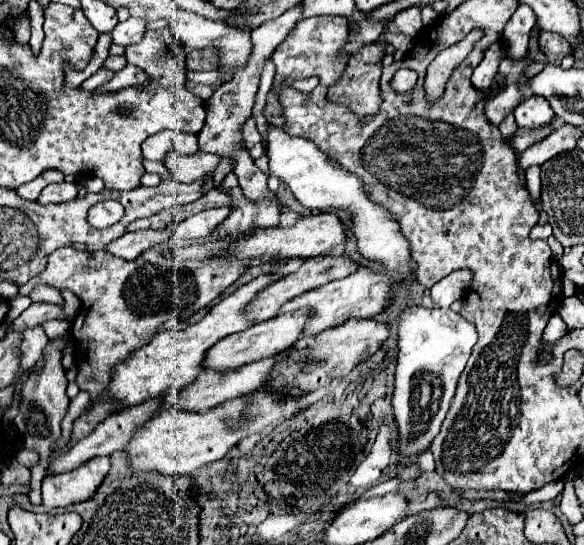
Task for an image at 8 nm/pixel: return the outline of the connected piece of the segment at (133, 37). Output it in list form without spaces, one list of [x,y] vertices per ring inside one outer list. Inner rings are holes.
[[[128,18],[124,22],[118,22],[116,28],[110,32],[110,36],[112,36],[112,44],[128,46],[128,44],[140,42],[144,32],[146,32],[146,20],[144,18]]]

